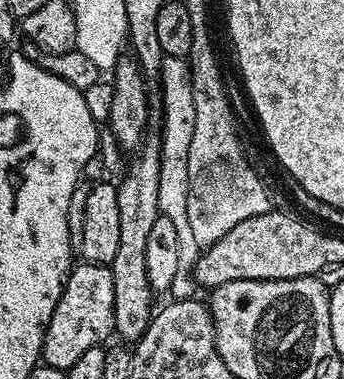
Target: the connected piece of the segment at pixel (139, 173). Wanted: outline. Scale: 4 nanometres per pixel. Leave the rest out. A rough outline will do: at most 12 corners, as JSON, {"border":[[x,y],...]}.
{"border":[[160,143],[118,183],[111,261],[116,335],[138,342],[153,317],[145,247],[161,215]]}

